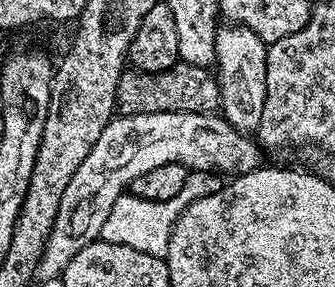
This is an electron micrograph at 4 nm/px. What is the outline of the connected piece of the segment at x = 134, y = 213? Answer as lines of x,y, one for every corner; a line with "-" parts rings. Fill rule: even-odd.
194,171
187,176
184,188
176,195
172,195
172,199
142,201
133,195
124,195
120,199
116,199
112,212
109,213
108,220
102,228
101,240
111,241
124,247
136,247
136,251
144,251
144,255
156,255
165,258
170,236
178,221
178,216
193,201
204,199
204,195
212,195
221,189
223,184
223,178
217,172
199,173

